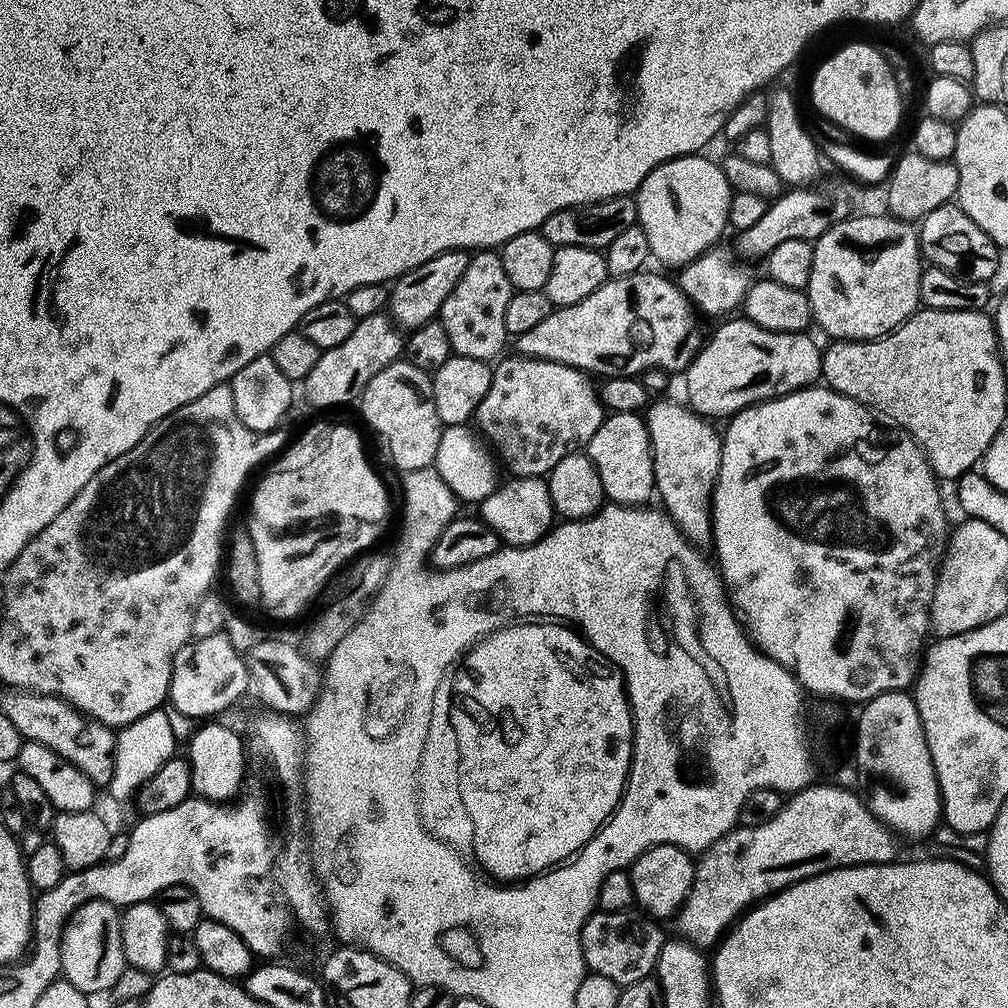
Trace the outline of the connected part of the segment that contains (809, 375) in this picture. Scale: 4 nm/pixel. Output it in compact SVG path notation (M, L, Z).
M728 318L716 328L712 337L705 339L700 345L700 351L689 362L682 373L684 392L688 395L687 407L705 418L724 416L731 418L737 412L753 408L764 400L773 400L803 388L811 388L821 379L820 357L821 345L811 340L808 332L775 332L762 330L762 326L754 326L754 322L743 318Z

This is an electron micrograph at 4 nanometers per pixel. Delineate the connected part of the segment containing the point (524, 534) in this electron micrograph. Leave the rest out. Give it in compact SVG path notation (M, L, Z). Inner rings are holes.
M538 476L505 479L489 497L478 504L478 515L505 545L513 548L525 548L538 543L552 531L557 519L547 479Z

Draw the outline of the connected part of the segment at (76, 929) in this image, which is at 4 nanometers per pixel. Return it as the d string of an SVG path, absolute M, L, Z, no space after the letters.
M91 900L69 918L60 943L60 970L63 979L69 980L86 994L104 992L119 982L120 975L126 972L126 965L120 912L116 905L107 904L105 900Z

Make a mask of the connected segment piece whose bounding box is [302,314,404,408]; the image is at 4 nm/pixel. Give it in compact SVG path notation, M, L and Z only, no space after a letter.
M381 314L357 321L350 337L341 345L325 349L316 365L302 381L307 400L318 408L355 401L364 391L370 378L403 353L403 337L387 315Z

